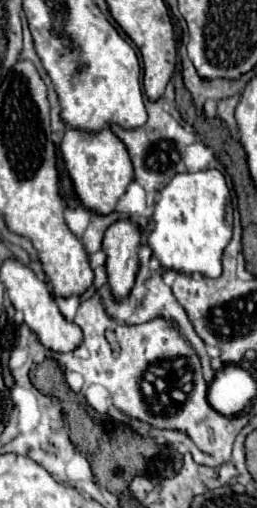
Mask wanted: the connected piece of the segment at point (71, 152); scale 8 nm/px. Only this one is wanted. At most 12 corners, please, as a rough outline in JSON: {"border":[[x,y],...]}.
{"border":[[65,129],[61,155],[81,203],[111,213],[135,175],[111,129]]}

